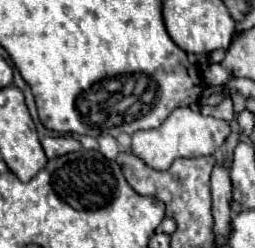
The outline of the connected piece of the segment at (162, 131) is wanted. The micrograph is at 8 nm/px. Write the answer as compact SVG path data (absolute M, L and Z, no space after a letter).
M178 107L166 117L166 121L158 129L136 131L132 135L132 153L140 157L148 167L164 171L178 157L212 155L214 149L218 149L226 141L228 135L230 135L230 125L226 121L206 117L190 107Z

